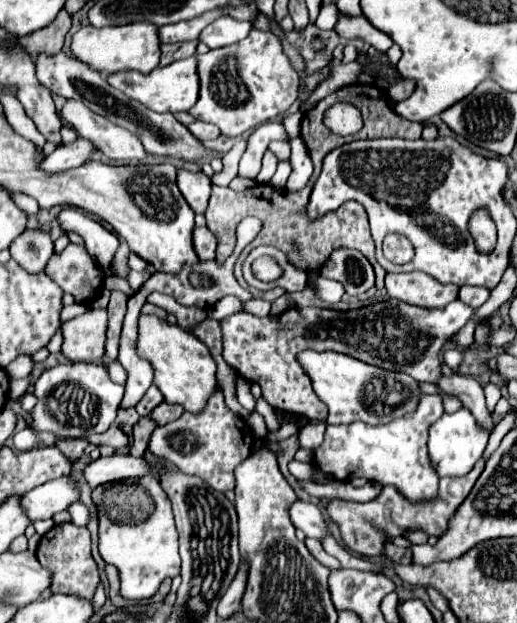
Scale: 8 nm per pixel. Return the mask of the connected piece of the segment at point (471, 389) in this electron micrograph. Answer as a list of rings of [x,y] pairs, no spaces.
[[[443,375],[441,379],[439,379],[439,383],[437,383],[445,393],[453,393],[453,395],[457,395],[461,401],[463,401],[463,405],[473,413],[473,417],[475,417],[475,421],[477,421],[477,425],[481,427],[481,429],[485,429],[487,433],[491,433],[493,429],[495,429],[495,419],[493,419],[493,415],[487,411],[487,407],[485,407],[485,397],[483,397],[483,387],[475,381],[475,379],[471,379],[471,377],[459,377],[459,375]]]

